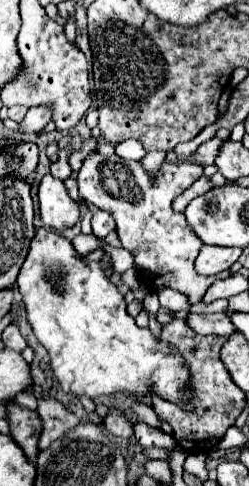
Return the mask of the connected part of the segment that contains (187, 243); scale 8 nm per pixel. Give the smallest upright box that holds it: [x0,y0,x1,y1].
[77,154,231,304]

